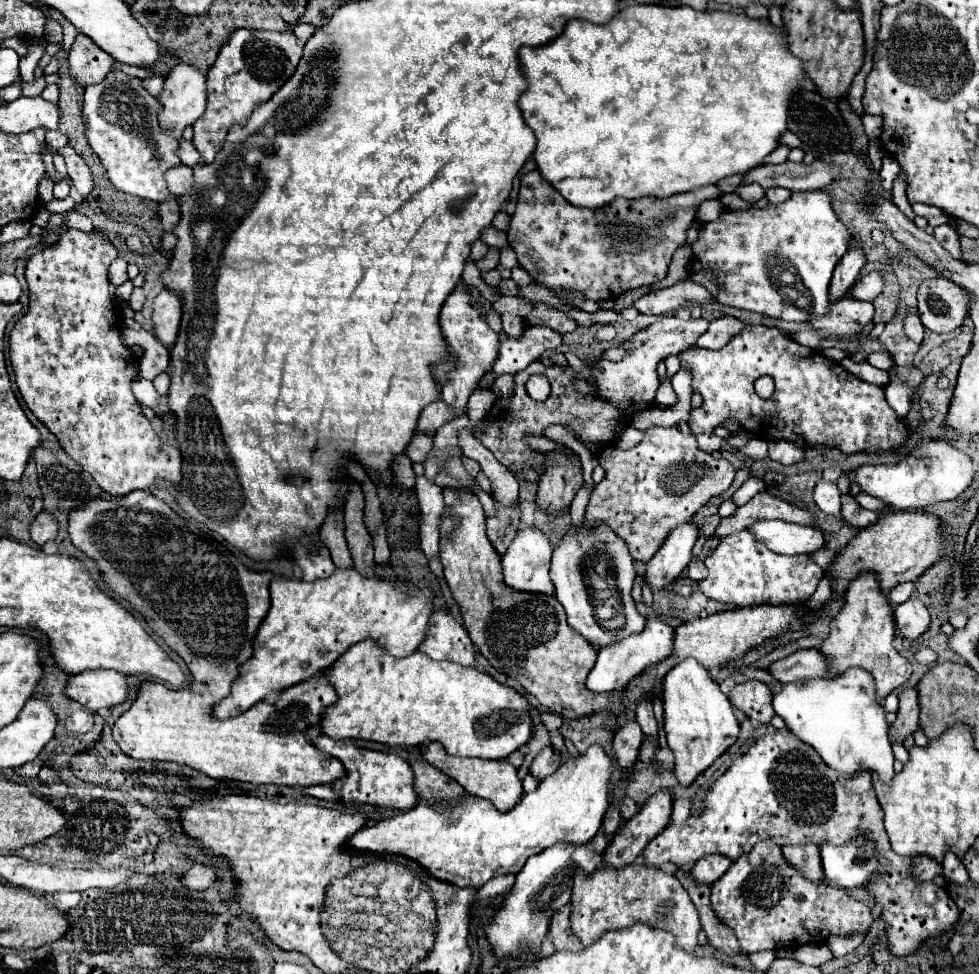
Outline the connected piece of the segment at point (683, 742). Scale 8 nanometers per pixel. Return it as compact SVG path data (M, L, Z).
M697 659L681 661L663 677L663 709L667 743L675 755L675 775L681 785L691 785L699 773L735 743L739 721L727 695Z

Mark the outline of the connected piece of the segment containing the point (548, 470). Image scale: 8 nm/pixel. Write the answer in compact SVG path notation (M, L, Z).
M557 443L555 451L545 453L545 471L539 479L537 505L553 513L567 509L583 485L583 473L579 461L573 459L573 451L563 443Z

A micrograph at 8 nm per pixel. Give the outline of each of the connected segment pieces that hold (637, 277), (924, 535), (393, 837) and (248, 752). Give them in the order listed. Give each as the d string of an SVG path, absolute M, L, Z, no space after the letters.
M533 169L521 179L519 201L507 237L511 249L517 253L519 267L529 275L543 275L531 279L553 291L565 305L573 307L563 297L563 293L571 291L591 301L607 301L637 287L663 281L673 253L687 241L687 231L695 221L699 205L707 199L719 199L721 195L723 191L717 185L709 185L667 199L641 197L627 201L617 197L599 209L581 209L567 203L563 195Z
M899 511L879 517L875 525L861 529L857 537L853 537L837 555L835 563L829 569L835 577L833 589L837 593L845 593L849 581L855 579L855 575L859 575L861 571L879 573L881 589L885 593L889 593L895 585L903 581L919 579L929 567L943 559L945 537L941 533L941 525L943 523L937 515L925 511Z
M550 734L550 741L556 749L561 749L565 757L561 767L553 775L541 779L533 793L525 793L511 811L501 813L495 809L491 801L475 797L475 795L465 795L453 803L439 803L439 805L419 803L405 813L399 813L391 819L383 819L371 827L361 829L349 841L349 845L355 851L405 855L409 859L419 861L429 873L433 873L433 877L439 877L459 887L473 885L479 889L495 875L519 873L531 855L537 855L555 843L585 843L593 839L593 835L599 833L605 811L609 807L609 783L611 783L611 775L615 769L615 761L613 757L605 753L601 743L593 743L583 755L571 757L560 734Z
M133 491L125 497L103 495L101 499L93 499L93 503L69 517L69 535L77 549L97 561L107 585L149 621L151 629L183 657L195 677L185 691L167 689L163 683L141 685L131 709L113 725L113 737L129 757L175 761L215 779L239 779L257 785L331 785L341 779L341 775L347 775L339 759L313 747L301 731L285 733L281 727L271 723L269 719L275 713L275 705L267 701L253 705L237 717L215 719L213 715L213 707L229 695L231 683L237 679L239 659L251 657L253 639L271 607L269 581L273 575L269 571L247 569L229 549L209 539L201 529L179 517L165 501L153 497L149 491Z

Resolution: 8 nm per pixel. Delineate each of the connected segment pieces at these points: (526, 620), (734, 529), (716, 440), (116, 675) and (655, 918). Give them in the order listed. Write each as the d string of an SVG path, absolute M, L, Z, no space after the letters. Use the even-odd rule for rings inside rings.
M453 455L441 459L441 473L457 479L463 489L455 489L457 503L449 507L455 529L441 537L439 559L477 649L497 671L517 679L543 707L553 709L565 719L583 719L597 711L611 709L613 693L593 693L585 687L585 679L597 659L597 649L569 627L565 609L557 597L515 591L503 583L499 555L485 535L483 505L469 489L475 479L467 473L461 457Z
M763 491L763 493L757 493L747 505L739 507L735 515L731 517L725 517L721 519L719 527L715 529L715 535L713 537L727 537L727 535L733 535L733 533L739 533L743 531L751 521L755 519L785 519L785 521L793 521L793 523L799 523L799 525L811 525L811 527L819 527L815 517L807 511L807 509L799 509L779 497L773 497L771 493Z
M703 433L703 435L697 435L697 445L699 445L703 451L711 453L711 451L721 449L723 443L729 441L731 437L735 437L735 433L729 435L729 437L717 437L717 435L713 435L713 433Z
M85 671L69 679L69 697L91 711L119 705L129 695L127 677L119 671Z
M603 863L593 871L593 875L585 875L585 871L577 867L571 901L571 929L583 945L595 941L603 931L631 927L635 921L645 921L653 927L673 931L673 935L677 935L677 945L685 947L685 951L695 951L695 947L699 945L699 911L695 909L681 881L675 875L669 875L657 867L631 863L629 867L617 869Z

